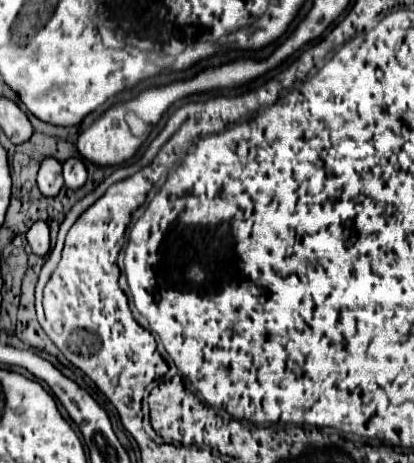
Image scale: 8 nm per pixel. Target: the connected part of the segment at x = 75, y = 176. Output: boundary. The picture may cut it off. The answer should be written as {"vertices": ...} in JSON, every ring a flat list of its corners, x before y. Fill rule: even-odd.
{"vertices":[[67,159,63,161,63,179,67,189,79,189,87,181,87,169,81,159]]}

